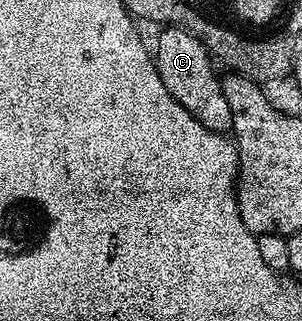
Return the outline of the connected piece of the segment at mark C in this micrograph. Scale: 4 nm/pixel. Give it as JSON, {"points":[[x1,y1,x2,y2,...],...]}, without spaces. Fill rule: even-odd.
{"points":[[166,25,161,35,156,35,157,50,155,46,155,61,159,80,167,87,167,92,187,108,187,112,203,128,207,128,216,134,228,135,233,128,233,117,231,116,231,104,227,104,225,87,222,79,217,79,218,67,208,52,208,48,182,27]]}

